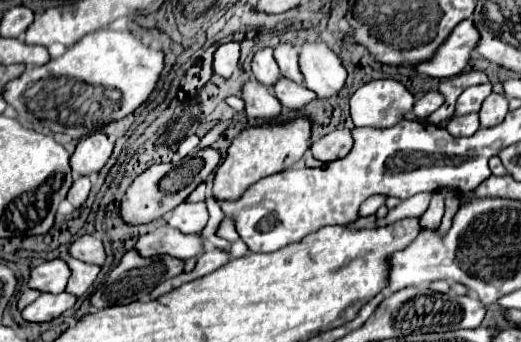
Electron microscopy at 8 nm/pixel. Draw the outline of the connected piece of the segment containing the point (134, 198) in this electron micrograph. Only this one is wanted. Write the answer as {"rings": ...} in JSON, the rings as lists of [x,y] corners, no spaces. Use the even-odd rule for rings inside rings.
{"rings":[[[177,154],[172,158],[172,163],[165,165],[153,165],[147,171],[143,171],[127,189],[125,197],[121,199],[121,219],[125,225],[147,225],[157,219],[161,219],[165,213],[175,209],[179,203],[195,190],[189,187],[175,195],[165,195],[159,191],[161,177],[177,165]]]}

